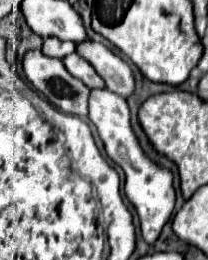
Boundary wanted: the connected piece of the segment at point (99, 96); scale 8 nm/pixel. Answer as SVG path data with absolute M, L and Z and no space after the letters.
M93 88L89 94L89 120L95 124L99 138L103 140L107 156L115 164L119 164L125 172L125 196L133 204L137 216L139 216L141 238L147 244L155 244L155 240L161 234L161 228L169 222L173 206L175 206L175 188L171 186L173 174L169 170L157 166L143 154L139 140L131 130L127 102L125 102L125 98L119 98L119 94L115 94L107 88Z

